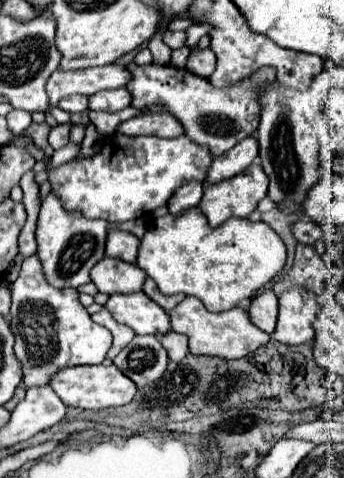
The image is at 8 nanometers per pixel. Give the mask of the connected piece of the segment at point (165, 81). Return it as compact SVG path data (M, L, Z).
M128 65L132 73L132 81L126 85L126 89L132 93L132 107L144 109L154 103L166 105L168 113L176 115L180 123L186 129L186 135L194 139L200 145L208 145L212 155L218 157L232 149L236 143L252 135L260 125L260 93L266 85L272 85L276 81L274 69L260 69L252 77L226 87L214 89L208 79L196 77L186 69L174 69L170 65Z

